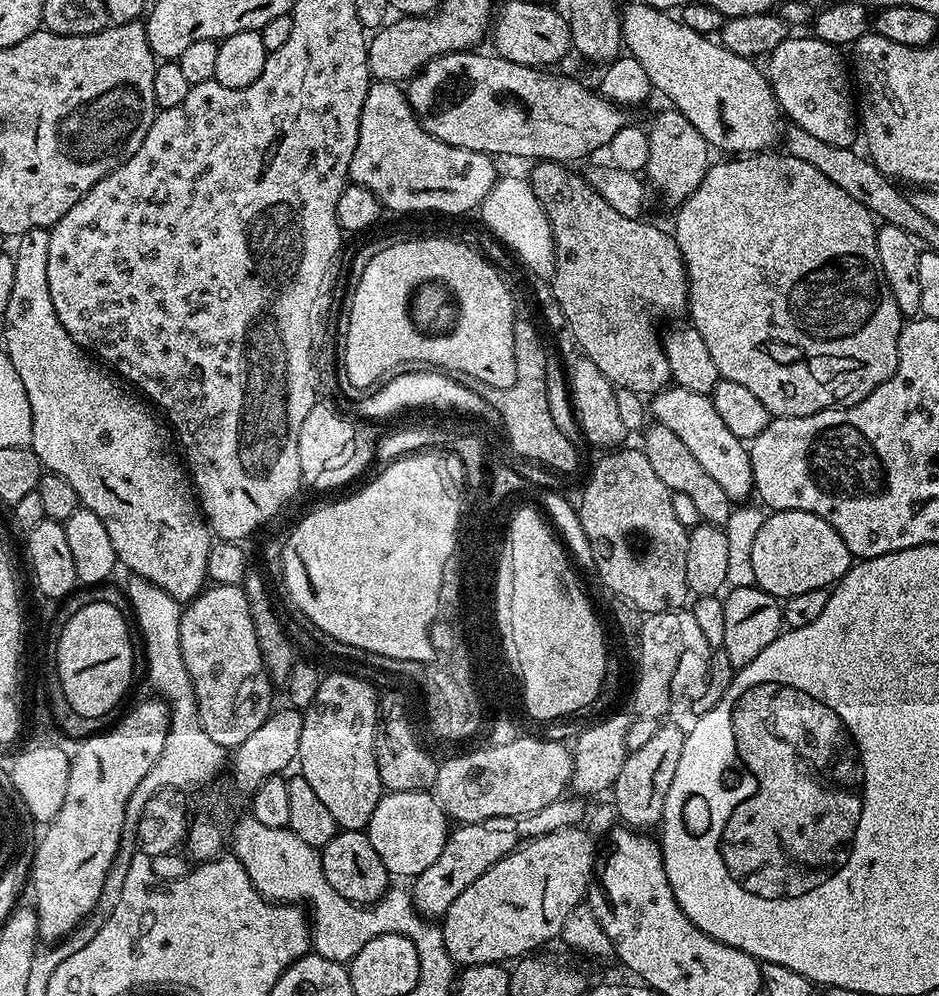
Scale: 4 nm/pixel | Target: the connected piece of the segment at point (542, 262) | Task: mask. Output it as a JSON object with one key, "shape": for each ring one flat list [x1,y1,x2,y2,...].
{"shape":[[501,175,486,194,478,209,484,224,533,272,533,277,550,278,554,274,554,238,544,208,538,202,531,183,520,176]]}

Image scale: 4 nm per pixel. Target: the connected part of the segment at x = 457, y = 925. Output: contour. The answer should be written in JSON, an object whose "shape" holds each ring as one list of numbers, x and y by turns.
{"shape":[[580,826,563,828,521,844,515,852,490,866,482,878,474,878,474,882,470,882,454,902,450,902,442,917,442,931,453,965,512,962,543,949,540,948,543,944,559,937,567,914,587,897,598,864,598,852,596,856,591,838,582,829]]}

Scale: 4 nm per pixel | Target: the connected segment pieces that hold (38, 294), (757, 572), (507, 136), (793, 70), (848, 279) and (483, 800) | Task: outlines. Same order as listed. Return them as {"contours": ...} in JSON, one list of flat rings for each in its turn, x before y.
{"contours":[[[49,229,26,230,22,235,15,237,14,244,16,244,16,252,14,251,12,256,14,287,10,290,10,302,6,302,6,310,2,314,2,320,4,320,4,340,8,343,6,345,8,357,18,374,18,378,22,378,22,386,26,386,26,398,30,402,30,410,32,411,32,442,30,447,32,452,40,459,41,465,48,472,58,473,62,478,66,478,66,482,70,482,70,486,74,486,74,490,78,490,78,498,83,507,94,510,94,514,98,514,98,518,102,518,102,526,106,526,106,531,110,533,110,542,114,542,117,561,123,567,125,564,129,568,127,570,129,573,146,578,154,586,164,588,166,594,170,594,175,600,187,602,196,599,206,587,208,555,214,543,214,536,208,527,208,521,205,520,204,514,200,510,198,497,190,483,189,473,186,471,174,444,174,449,172,449,172,444,168,441,167,434,164,433,165,425,163,423,160,425,156,421,157,413,150,407,147,399,141,398,131,387,121,383,107,367,97,363,82,345,74,342,74,338,70,338,66,326,62,326,62,322,58,322,58,314,54,314,54,302,50,299,50,281,46,279,46,266,50,263]],[[778,512,765,515,754,539,751,559,755,587,777,598,803,594,806,590,831,589,854,563,852,551,838,538,838,530,818,514]],[[469,50,461,52,450,52,444,56,438,56,425,64,417,74,407,81,406,91,408,101,412,107,412,111,420,117,420,122,424,129,434,138,438,138,442,142,446,142,450,146,462,146,462,150,478,150,486,152,493,158,501,158,500,156,525,156,528,162,573,162,572,160,580,160,583,156,588,156,591,152,603,149,610,142,610,138,614,138,614,134,618,134,618,130,626,127,624,120,625,109,621,105,614,104,601,96,599,91,587,88,584,84,579,84,576,80,571,80,568,76,551,76,551,71,541,70,539,68,531,68,525,64,515,64,506,58,502,58,498,54,492,56,483,56,480,50]],[[815,35,789,38,780,43,770,54,772,69,767,69,766,75,772,83,772,93,780,105,781,113,791,123,802,126,802,130,814,134,814,138,822,138,822,142,830,142,843,148,853,147,858,140,858,120,854,115,854,84,850,79,850,68,840,57,841,49,834,44,827,44,816,39]],[[780,150,724,158,721,164,709,163,708,173,702,178,698,190,694,190,694,194,690,194,677,208,680,209,676,212,674,235,681,248,687,272,686,312,692,315,691,327,702,334,702,342,706,342,706,350,710,350,710,358,714,358,714,366,718,366,723,379,738,382,738,386,746,386,746,390,750,390,750,394,754,394,762,406,766,406,768,413,777,417,809,416,831,408,849,408,862,402,862,398,866,398,894,374,898,366,902,317,898,302,894,302,894,294,890,294,890,286,878,262,877,221,866,210,866,206,862,206,862,202,854,202,846,190,838,190,838,186,834,186,826,174,814,170,810,162,802,162,802,158,794,158]],[[520,734,514,742,507,743,506,746,488,744,477,752,452,756,448,761,443,761,436,775,434,795,453,821,460,824,477,824,480,820,499,816,534,814,542,810,542,806,550,806,550,802,565,795,566,789,571,785,573,771,574,752,567,743,544,741,532,734]]]}

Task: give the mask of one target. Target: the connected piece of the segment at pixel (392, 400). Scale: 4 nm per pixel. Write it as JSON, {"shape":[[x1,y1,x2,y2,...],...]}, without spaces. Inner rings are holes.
{"shape":[[406,370,403,372,397,373,398,376,393,375,382,385,363,395,366,397,358,404,358,410,363,415,361,416,363,419,386,420,386,412,390,410,396,410,400,414,410,408,429,410,433,404,436,404,436,406,454,406,454,408,478,412,480,420,486,424,492,420,495,421,495,412,488,406,483,393,475,387,438,370],[403,372,406,373,402,374]]}

